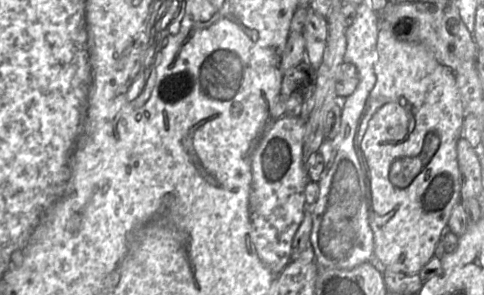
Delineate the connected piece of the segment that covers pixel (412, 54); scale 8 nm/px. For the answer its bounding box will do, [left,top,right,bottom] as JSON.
[354,25,464,275]

